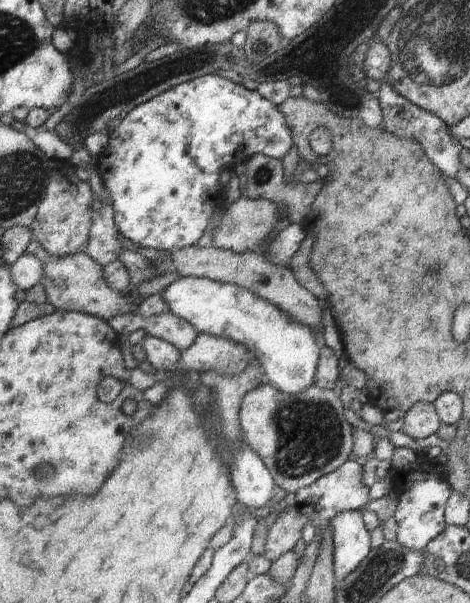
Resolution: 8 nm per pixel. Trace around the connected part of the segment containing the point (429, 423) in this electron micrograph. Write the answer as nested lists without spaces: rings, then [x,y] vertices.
[[[420,402],[413,405],[403,417],[403,429],[412,439],[426,439],[437,433],[441,426],[441,419],[435,410],[435,405]]]

